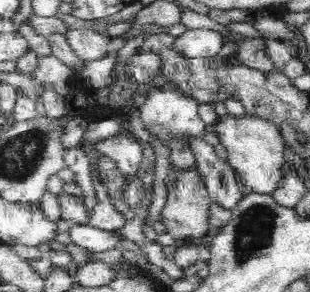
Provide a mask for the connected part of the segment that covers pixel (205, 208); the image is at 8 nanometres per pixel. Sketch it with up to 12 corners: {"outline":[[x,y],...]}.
{"outline":[[197,167],[176,177],[159,221],[176,240],[204,237],[211,199]]}

